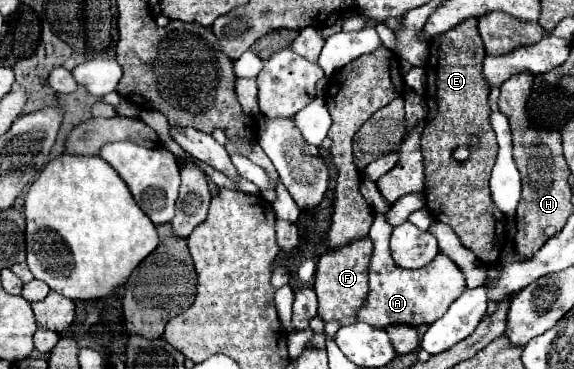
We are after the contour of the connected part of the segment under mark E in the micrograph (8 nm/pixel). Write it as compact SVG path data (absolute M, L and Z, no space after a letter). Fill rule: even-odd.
M468 18L464 22L460 22L456 28L432 38L428 42L428 62L424 66L426 70L426 104L428 104L428 118L426 118L426 128L422 134L422 156L424 156L424 166L426 166L426 206L432 214L434 220L440 220L444 224L448 224L456 236L460 238L460 242L472 250L476 254L476 258L484 264L498 264L500 260L500 252L506 244L506 236L504 236L504 214L494 206L492 198L490 198L490 190L488 190L488 178L492 172L492 166L496 162L496 154L498 154L498 144L496 144L496 136L494 130L490 126L490 106L488 106L488 84L482 76L482 58L486 56L484 52L484 44L482 38L478 34L476 28L476 18ZM476 134L480 144L478 148L470 148L468 138ZM460 146L468 146L470 148L470 158L464 162L458 162L452 158L454 150Z

